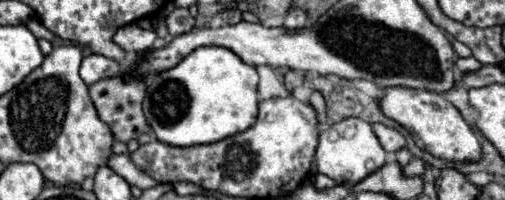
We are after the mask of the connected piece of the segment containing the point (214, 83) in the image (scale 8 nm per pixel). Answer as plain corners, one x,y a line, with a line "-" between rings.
203,46
177,66
155,76
143,102
145,118
157,140
171,146
219,142
255,124
259,112
257,68
245,64
235,52
221,46

